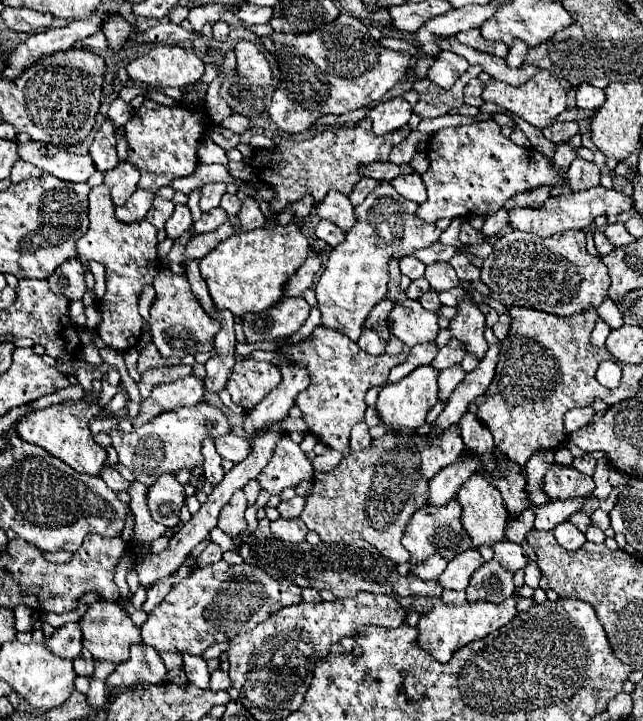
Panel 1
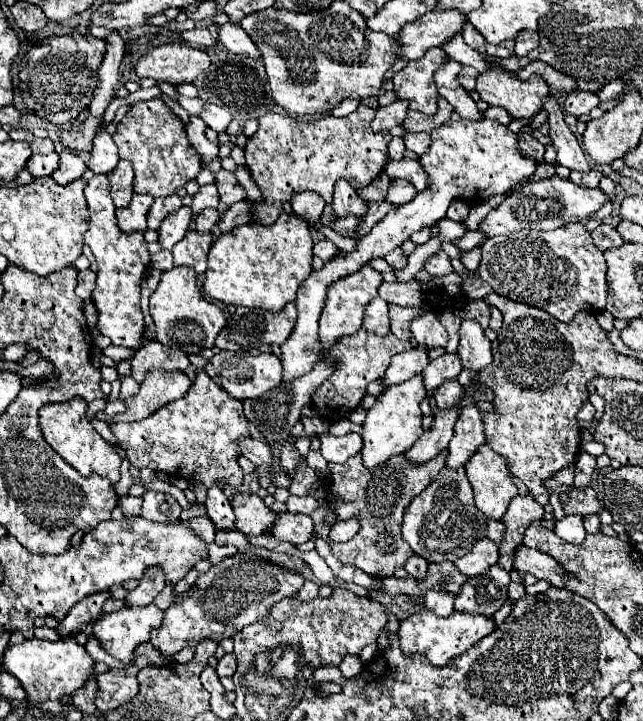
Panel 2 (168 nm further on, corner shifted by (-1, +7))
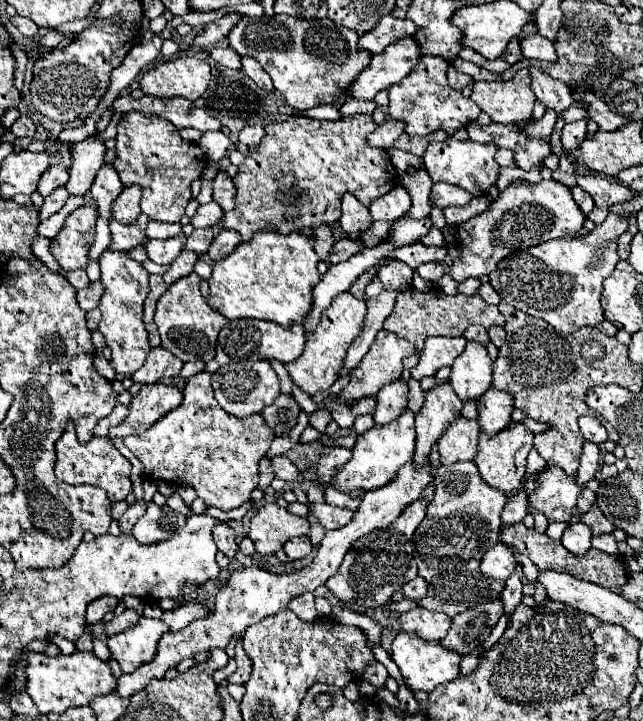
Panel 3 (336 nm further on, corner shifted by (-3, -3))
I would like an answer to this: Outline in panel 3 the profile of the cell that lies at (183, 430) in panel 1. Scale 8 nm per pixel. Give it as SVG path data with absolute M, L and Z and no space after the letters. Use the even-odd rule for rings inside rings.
M199 372L191 376L183 388L183 402L179 408L175 408L167 418L155 422L151 430L145 430L137 436L127 436L125 446L141 460L143 472L147 478L155 482L171 482L175 486L191 486L199 498L205 500L207 506L215 506L219 510L233 510L241 504L245 504L251 498L253 488L257 488L257 466L259 460L267 454L273 432L265 426L261 414L251 414L247 418L235 418L227 414L215 400L213 388L211 388L211 374Z

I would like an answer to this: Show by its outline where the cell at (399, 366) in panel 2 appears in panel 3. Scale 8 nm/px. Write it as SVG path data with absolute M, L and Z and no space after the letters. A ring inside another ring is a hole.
M399 378L399 382L389 382L387 386L383 386L377 392L377 406L373 412L375 422L385 424L395 420L407 406L407 394L409 394L409 386L405 378Z

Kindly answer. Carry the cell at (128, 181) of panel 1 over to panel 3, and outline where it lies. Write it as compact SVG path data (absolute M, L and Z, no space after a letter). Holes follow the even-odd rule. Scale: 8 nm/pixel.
M125 186L119 198L113 202L113 218L121 224L131 224L139 216L139 200L141 200L141 190L139 186Z

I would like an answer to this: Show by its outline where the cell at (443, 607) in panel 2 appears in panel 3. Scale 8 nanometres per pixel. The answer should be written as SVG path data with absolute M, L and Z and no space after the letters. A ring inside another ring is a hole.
M413 608L401 614L401 630L415 632L427 640L443 640L447 636L451 618L443 612L429 612L425 608Z

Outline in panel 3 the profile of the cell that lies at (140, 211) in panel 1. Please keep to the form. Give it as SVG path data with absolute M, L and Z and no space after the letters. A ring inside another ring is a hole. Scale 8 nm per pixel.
M139 214L139 218L133 224L119 224L115 220L109 222L111 228L111 250L123 250L129 252L131 248L135 248L137 244L141 244L145 240L145 226L147 226L149 218L145 214Z

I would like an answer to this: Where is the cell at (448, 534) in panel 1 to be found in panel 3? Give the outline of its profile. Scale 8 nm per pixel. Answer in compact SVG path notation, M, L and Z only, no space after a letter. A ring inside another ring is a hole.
M473 460L439 466L435 474L435 496L427 506L427 514L419 530L415 530L413 538L413 556L419 566L419 576L429 582L435 574L443 574L449 570L477 570L485 550L499 542L499 516L503 506L505 496L481 480Z

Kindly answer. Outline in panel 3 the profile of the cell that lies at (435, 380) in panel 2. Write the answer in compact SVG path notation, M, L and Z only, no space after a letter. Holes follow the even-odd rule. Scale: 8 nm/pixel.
M445 380L443 384L435 384L431 390L425 392L423 408L415 416L415 430L417 430L417 446L413 460L423 464L429 454L431 446L439 440L445 432L447 424L459 416L463 402L451 388L451 382Z

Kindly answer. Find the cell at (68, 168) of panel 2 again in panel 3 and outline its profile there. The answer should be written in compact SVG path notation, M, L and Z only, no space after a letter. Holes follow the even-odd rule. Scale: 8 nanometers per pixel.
M59 186L59 190L55 190L55 192L51 192L49 196L45 196L45 202L43 202L41 214L39 214L41 220L47 220L47 218L53 216L55 212L59 212L59 210L65 206L67 198L69 198L67 186Z

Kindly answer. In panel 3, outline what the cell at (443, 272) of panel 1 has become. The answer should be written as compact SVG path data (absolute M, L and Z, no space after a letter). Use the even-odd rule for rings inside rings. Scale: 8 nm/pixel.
M427 262L427 264L421 264L421 266L417 268L417 272L419 272L419 276L425 278L427 282L437 282L437 280L445 274L443 264L439 264L439 262Z

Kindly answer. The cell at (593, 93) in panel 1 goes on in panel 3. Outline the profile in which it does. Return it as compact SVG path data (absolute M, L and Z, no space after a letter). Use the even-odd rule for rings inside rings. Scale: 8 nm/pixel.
M585 118L565 124L565 128L561 132L561 144L563 144L563 148L573 152L585 140L585 134L587 134L587 120Z

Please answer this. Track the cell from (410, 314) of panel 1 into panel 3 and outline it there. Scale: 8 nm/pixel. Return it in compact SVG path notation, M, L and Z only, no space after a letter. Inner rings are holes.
M431 336L425 340L425 348L421 350L419 364L411 370L415 380L423 376L433 376L441 366L451 366L453 360L463 352L467 340L459 338L445 338L445 336Z

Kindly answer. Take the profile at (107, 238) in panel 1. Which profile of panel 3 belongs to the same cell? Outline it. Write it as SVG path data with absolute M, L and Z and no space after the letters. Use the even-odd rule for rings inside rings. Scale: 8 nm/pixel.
M109 248L101 254L99 266L101 266L101 282L105 288L99 300L99 310L101 310L99 332L105 336L105 342L113 352L111 356L113 370L123 376L133 376L139 370L139 366L143 366L151 350L143 326L143 300L149 294L149 272L127 252L113 252Z

